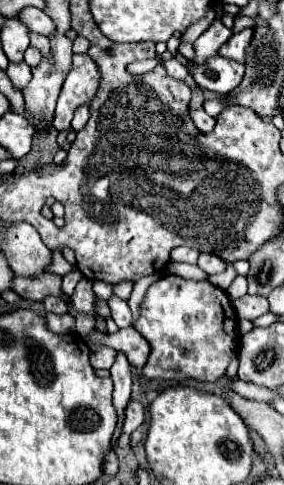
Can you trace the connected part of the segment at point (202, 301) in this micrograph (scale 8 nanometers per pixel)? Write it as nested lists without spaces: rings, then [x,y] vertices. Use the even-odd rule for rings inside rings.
[[[164,275],[152,283],[140,303],[140,317],[134,321],[134,329],[150,343],[150,357],[142,369],[142,375],[158,381],[180,381],[180,379],[198,379],[198,381],[218,381],[224,377],[232,353],[238,349],[236,333],[236,313],[232,303],[220,287],[214,287],[208,281],[188,281],[178,275]]]

